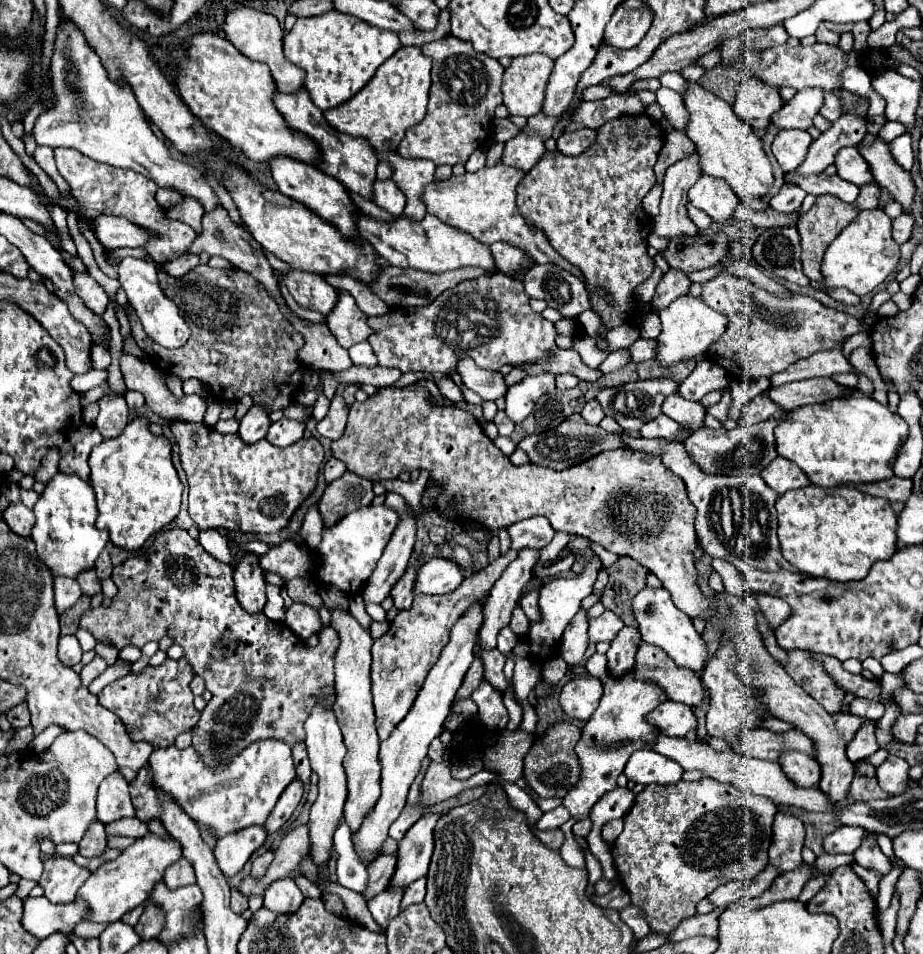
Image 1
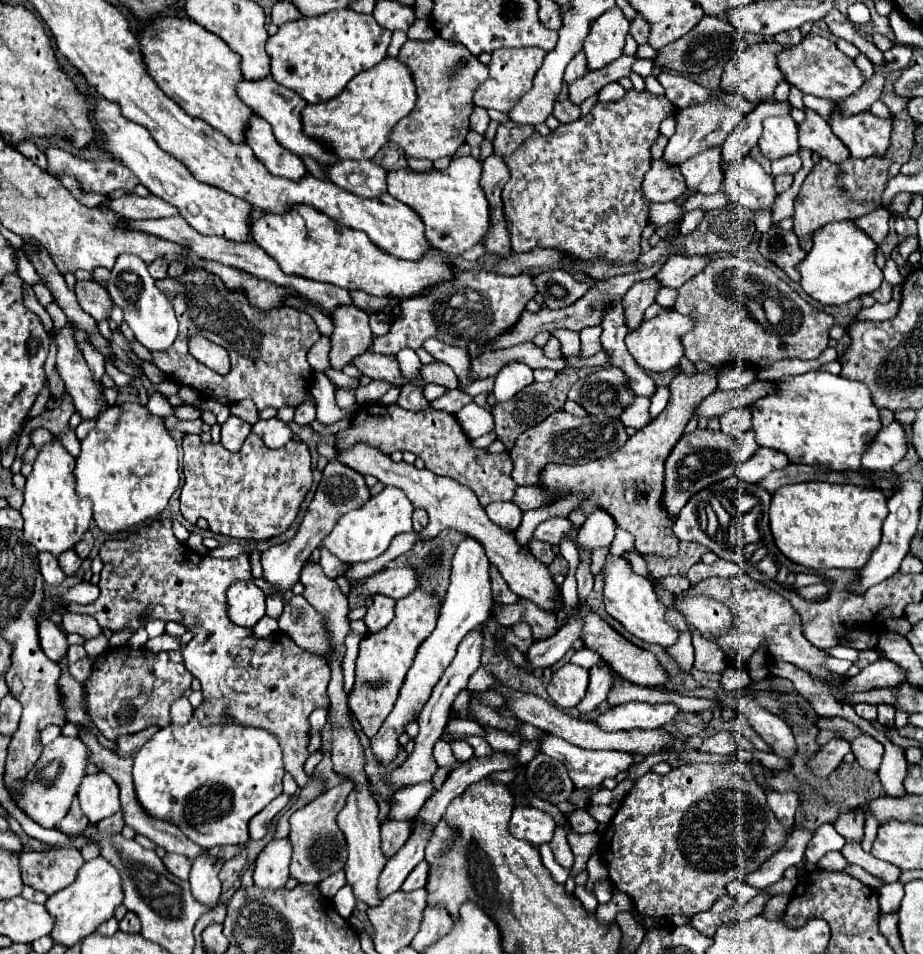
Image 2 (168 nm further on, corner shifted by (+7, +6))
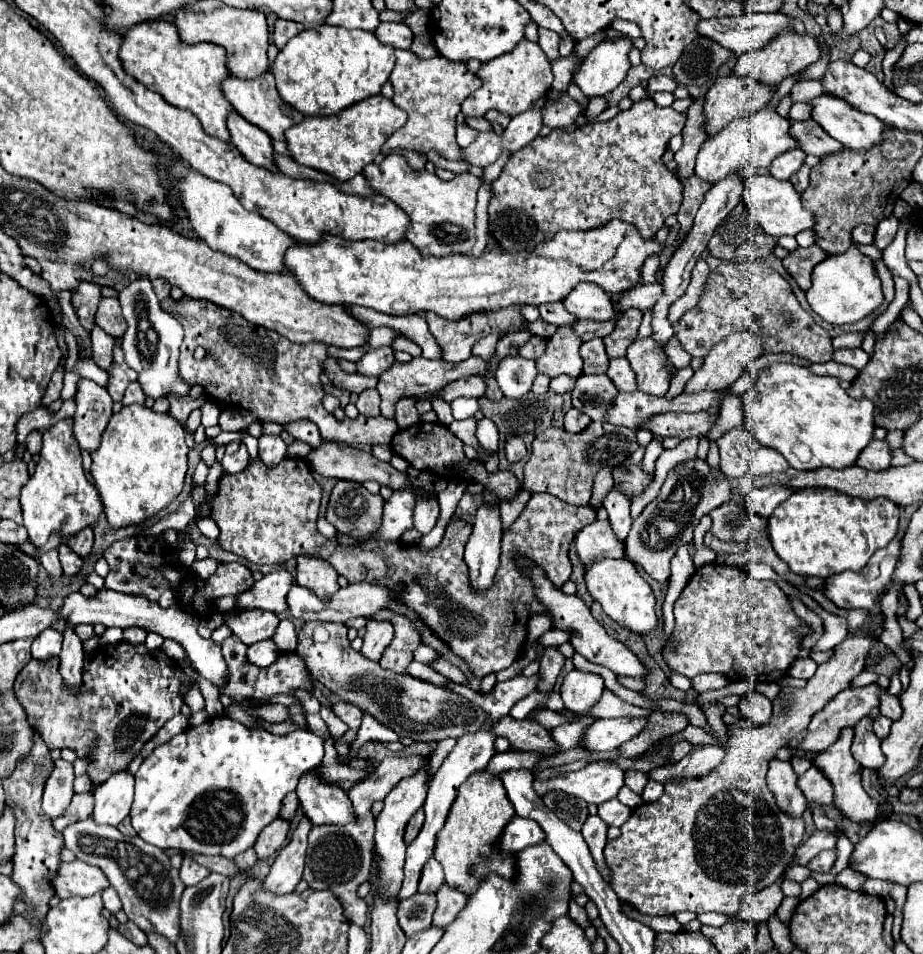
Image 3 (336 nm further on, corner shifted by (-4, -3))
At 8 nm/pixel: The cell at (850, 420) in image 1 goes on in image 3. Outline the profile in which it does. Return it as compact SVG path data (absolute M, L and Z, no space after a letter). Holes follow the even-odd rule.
M771 365L759 373L753 387L743 393L745 427L765 447L777 449L793 469L819 467L845 469L855 465L859 453L875 433L875 407L865 397L853 399L835 377L813 375L807 367Z

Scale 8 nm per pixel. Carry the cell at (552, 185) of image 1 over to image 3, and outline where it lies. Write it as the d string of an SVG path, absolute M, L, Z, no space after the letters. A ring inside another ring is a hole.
M651 97L637 101L627 111L619 111L611 121L587 127L577 127L567 133L563 129L551 131L547 137L537 137L531 145L515 151L505 165L499 179L493 181L493 197L489 203L489 225L499 245L505 251L527 251L535 249L543 241L559 231L589 231L603 227L605 223L619 219L635 225L641 237L653 239L663 227L669 215L675 215L681 205L683 185L663 165L661 155L667 149L667 141L681 133L687 115L673 107L659 107Z

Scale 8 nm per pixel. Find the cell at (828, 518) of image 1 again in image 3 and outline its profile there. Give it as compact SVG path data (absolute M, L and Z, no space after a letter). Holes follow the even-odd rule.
M801 489L769 517L769 539L793 573L827 579L843 571L859 573L875 549L885 547L895 537L897 523L899 509L885 497L865 501L831 489Z

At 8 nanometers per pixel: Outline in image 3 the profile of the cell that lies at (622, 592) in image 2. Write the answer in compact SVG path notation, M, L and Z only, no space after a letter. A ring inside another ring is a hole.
M603 559L587 569L585 581L587 581L587 589L593 595L593 599L597 599L601 603L603 611L623 629L637 633L637 635L647 635L647 633L659 629L659 619L655 615L655 595L653 595L649 583L639 575L637 567L631 561Z

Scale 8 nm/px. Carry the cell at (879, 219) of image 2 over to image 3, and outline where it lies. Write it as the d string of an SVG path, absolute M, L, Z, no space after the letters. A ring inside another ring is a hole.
M857 225L853 229L853 241L861 243L861 245L873 245L875 239L875 227L871 225Z

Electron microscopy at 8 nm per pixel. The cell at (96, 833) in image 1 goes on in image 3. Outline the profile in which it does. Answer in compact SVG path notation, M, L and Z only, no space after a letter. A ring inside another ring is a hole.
M81 793L81 795L75 795L69 809L57 817L53 821L53 827L57 831L63 831L67 825L71 825L71 821L81 821L83 817L89 817L93 813L93 797L91 793Z

